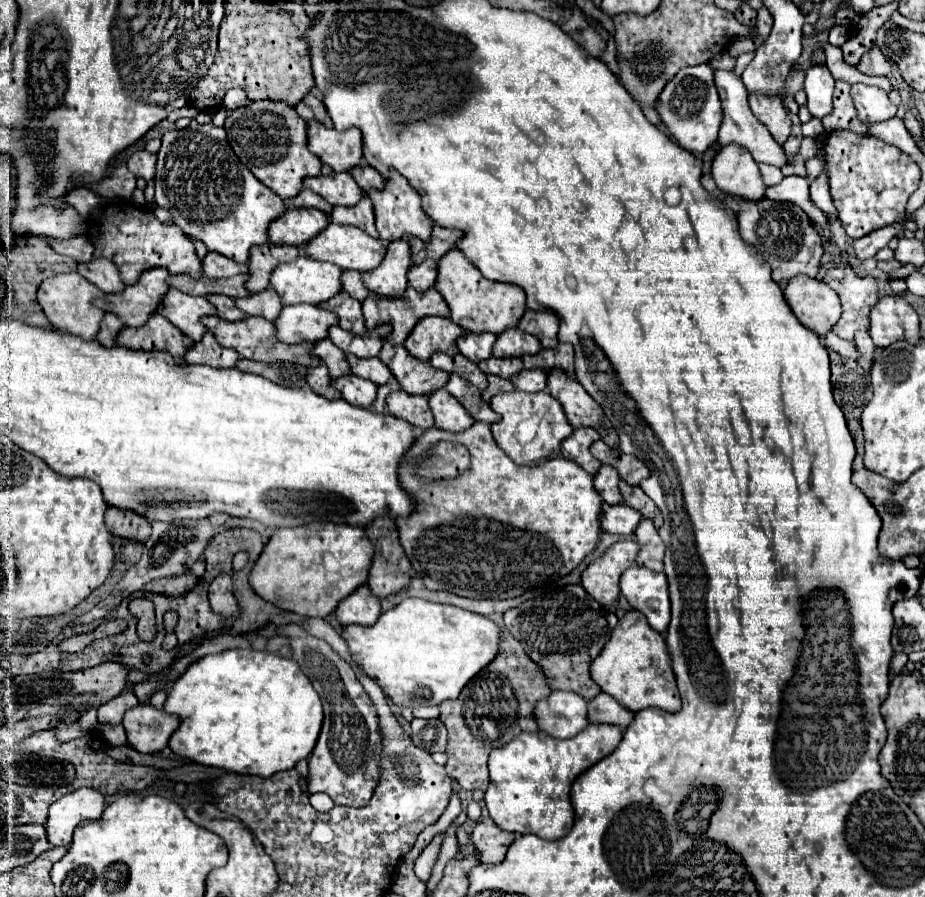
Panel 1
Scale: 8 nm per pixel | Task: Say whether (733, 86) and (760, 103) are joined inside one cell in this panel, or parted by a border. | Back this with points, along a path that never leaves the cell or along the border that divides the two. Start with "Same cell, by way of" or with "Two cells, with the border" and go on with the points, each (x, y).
Two cells, with the border (749, 93), (748, 102), (754, 116), (768, 128), (772, 138), (782, 145)

